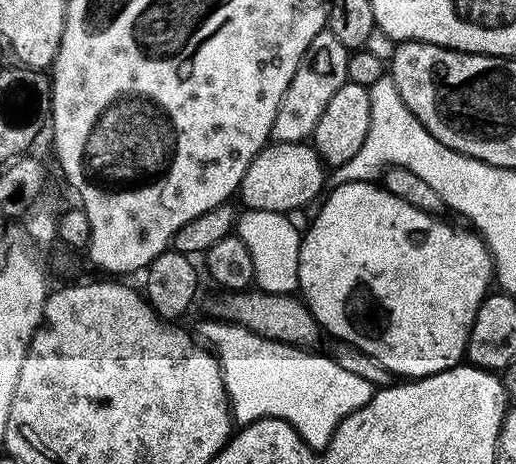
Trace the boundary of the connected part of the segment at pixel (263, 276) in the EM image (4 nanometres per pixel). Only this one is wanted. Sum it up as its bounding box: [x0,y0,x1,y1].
[236,210,303,295]

